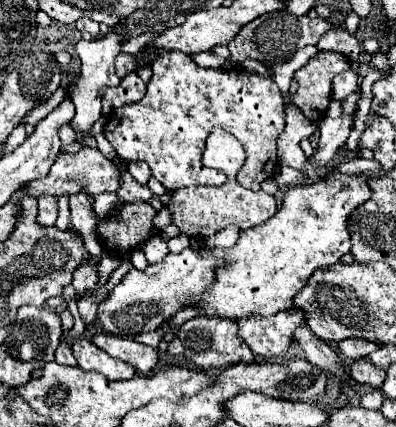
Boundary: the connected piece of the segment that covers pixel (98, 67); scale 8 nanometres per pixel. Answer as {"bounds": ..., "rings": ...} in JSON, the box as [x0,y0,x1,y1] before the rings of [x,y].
{"bounds":[69,20,129,132],"rings":[[[123,20],[117,22],[115,26],[111,26],[111,30],[99,38],[99,40],[79,40],[77,46],[75,46],[75,52],[77,56],[81,58],[81,72],[79,72],[79,78],[75,80],[75,88],[69,92],[71,94],[71,100],[75,104],[75,118],[71,120],[71,126],[77,130],[85,130],[89,132],[91,124],[97,122],[97,118],[101,116],[101,96],[107,88],[111,86],[117,86],[121,80],[117,78],[115,70],[113,70],[113,62],[115,62],[115,56],[121,54],[121,44],[127,42],[129,36],[127,36],[127,28],[123,28]]]}

